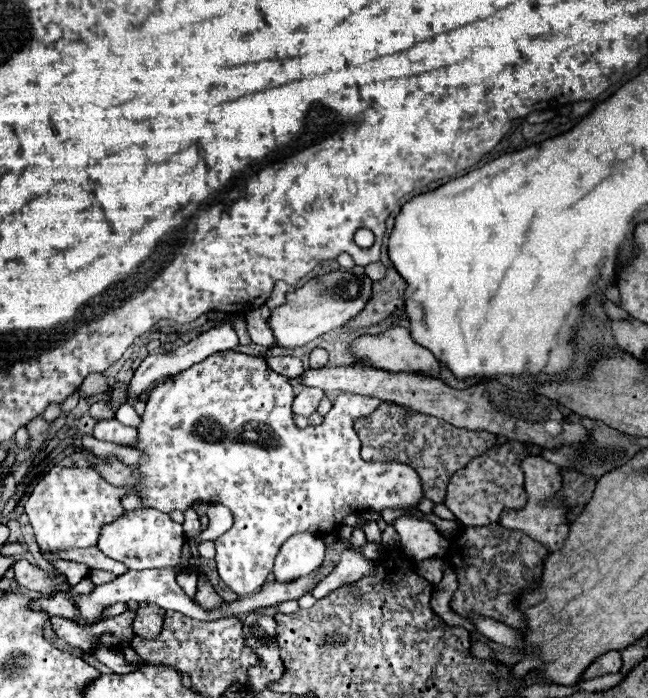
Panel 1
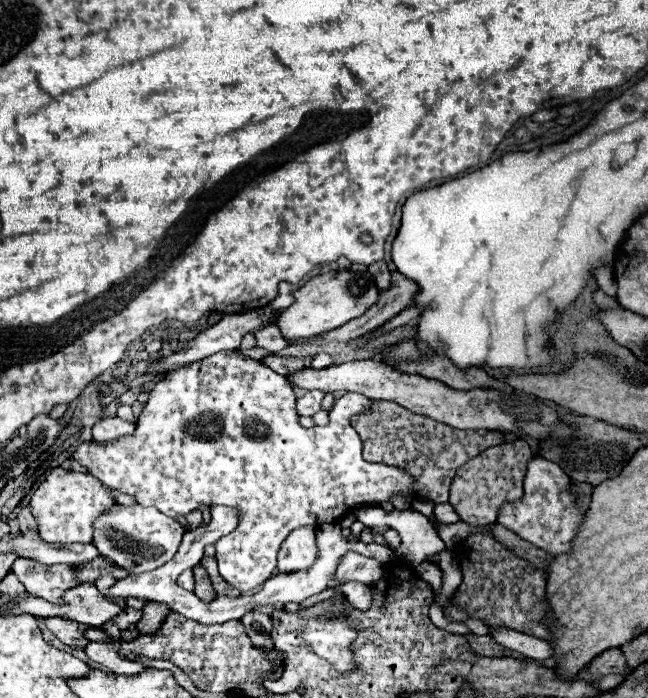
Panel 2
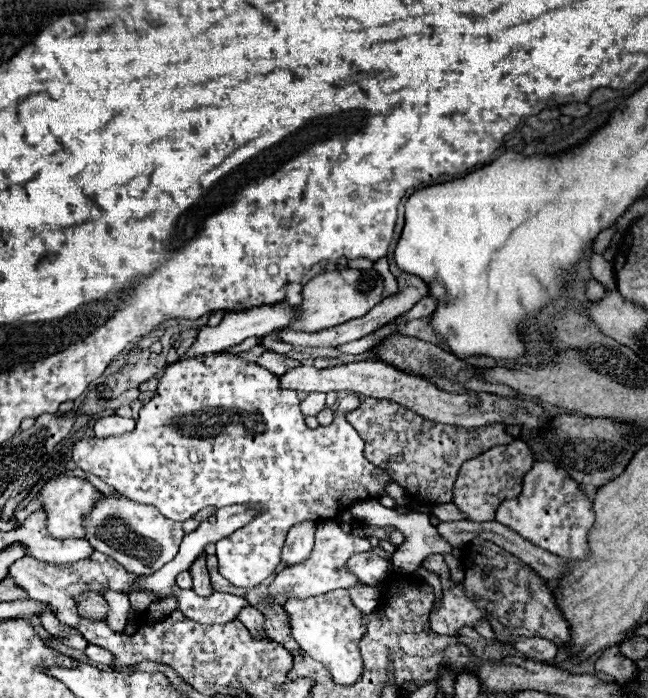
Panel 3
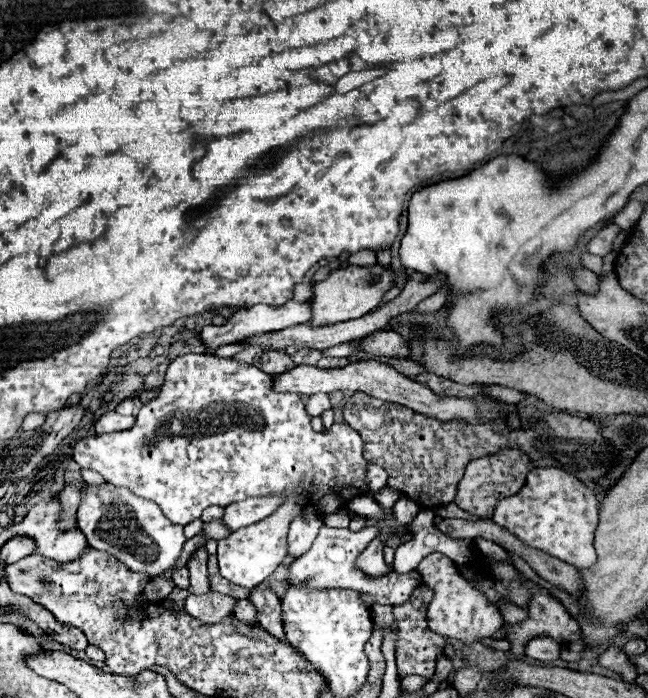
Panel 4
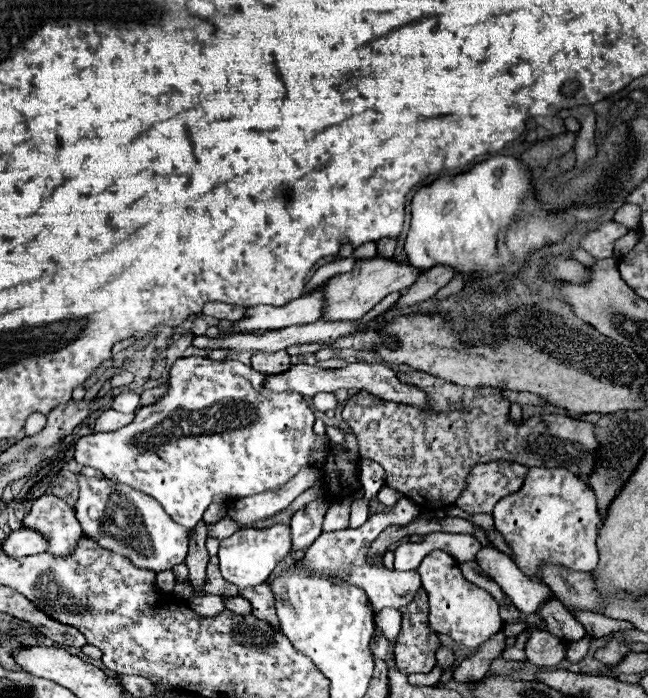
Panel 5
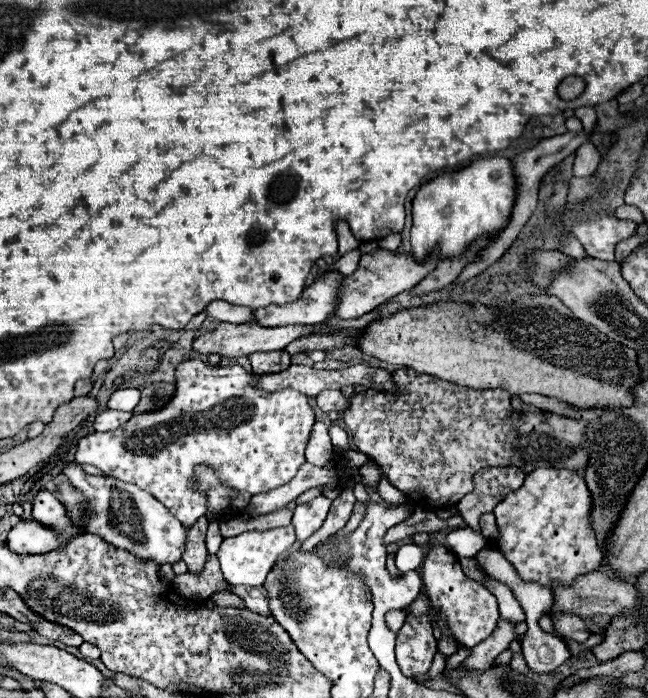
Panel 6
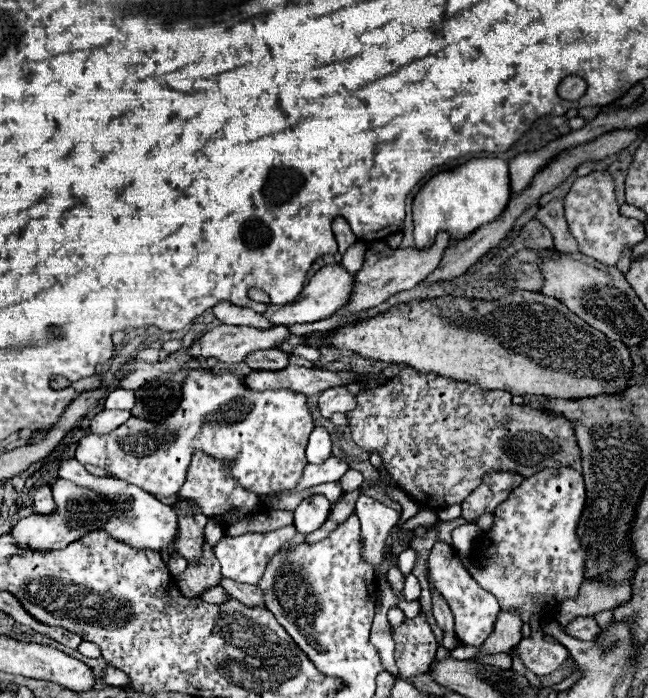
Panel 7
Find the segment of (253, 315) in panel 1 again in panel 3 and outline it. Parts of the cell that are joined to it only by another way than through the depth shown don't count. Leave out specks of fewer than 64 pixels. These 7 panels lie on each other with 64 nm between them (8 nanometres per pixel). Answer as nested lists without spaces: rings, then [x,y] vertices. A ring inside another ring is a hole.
[[[272,332],[272,334],[266,336],[266,338],[262,338],[262,346],[264,346],[266,350],[274,350],[274,352],[280,352],[280,354],[288,354],[288,352],[294,348],[292,344],[280,342],[278,336],[276,336],[276,332]]]

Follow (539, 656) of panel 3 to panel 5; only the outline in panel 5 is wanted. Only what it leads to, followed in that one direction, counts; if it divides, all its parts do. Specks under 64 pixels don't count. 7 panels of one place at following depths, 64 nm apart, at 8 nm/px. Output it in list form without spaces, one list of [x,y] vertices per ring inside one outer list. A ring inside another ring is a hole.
[[[532,628],[524,652],[528,662],[536,664],[538,668],[550,668],[566,658],[566,644],[560,638],[552,636],[550,632]]]

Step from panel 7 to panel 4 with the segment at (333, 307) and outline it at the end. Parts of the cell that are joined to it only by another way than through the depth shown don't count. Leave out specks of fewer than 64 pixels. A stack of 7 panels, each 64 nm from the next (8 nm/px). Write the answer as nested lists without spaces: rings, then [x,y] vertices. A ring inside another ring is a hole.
[[[286,302],[284,306],[268,306],[268,304],[256,304],[252,308],[244,308],[240,312],[236,312],[224,326],[206,326],[200,334],[202,342],[204,342],[204,348],[208,350],[216,350],[220,346],[226,346],[226,344],[234,344],[238,340],[244,340],[248,336],[256,336],[256,334],[268,334],[268,332],[274,332],[274,330],[284,330],[284,328],[290,328],[290,326],[296,326],[296,324],[306,324],[312,320],[312,304],[310,302]]]

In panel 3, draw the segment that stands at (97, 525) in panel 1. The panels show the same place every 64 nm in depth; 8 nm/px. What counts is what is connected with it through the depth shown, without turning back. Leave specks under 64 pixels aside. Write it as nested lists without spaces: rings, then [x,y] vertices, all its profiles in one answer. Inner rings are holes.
[[[56,476],[40,490],[42,506],[48,512],[48,532],[54,538],[84,538],[82,516],[102,494],[88,482],[70,476]]]

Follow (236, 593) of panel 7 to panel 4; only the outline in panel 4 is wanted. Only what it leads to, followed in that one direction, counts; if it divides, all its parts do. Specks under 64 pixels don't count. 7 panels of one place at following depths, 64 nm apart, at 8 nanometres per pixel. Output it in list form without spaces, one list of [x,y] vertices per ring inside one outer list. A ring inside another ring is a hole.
[[[252,588],[248,592],[248,600],[256,606],[260,626],[264,626],[264,630],[272,632],[272,636],[286,642],[282,618],[280,618],[280,602],[276,598],[276,592],[270,588]]]

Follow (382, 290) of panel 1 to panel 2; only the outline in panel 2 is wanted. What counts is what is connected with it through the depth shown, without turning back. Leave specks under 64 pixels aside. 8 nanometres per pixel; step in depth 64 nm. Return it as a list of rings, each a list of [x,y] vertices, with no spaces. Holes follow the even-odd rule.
[[[392,272],[392,288],[388,292],[380,294],[380,300],[360,318],[350,320],[348,324],[342,324],[340,328],[332,332],[324,332],[316,340],[332,340],[332,342],[350,342],[354,338],[360,338],[376,328],[380,328],[390,318],[398,316],[402,310],[410,308],[414,302],[414,296],[420,292],[418,284],[414,280],[408,280],[400,272]]]

